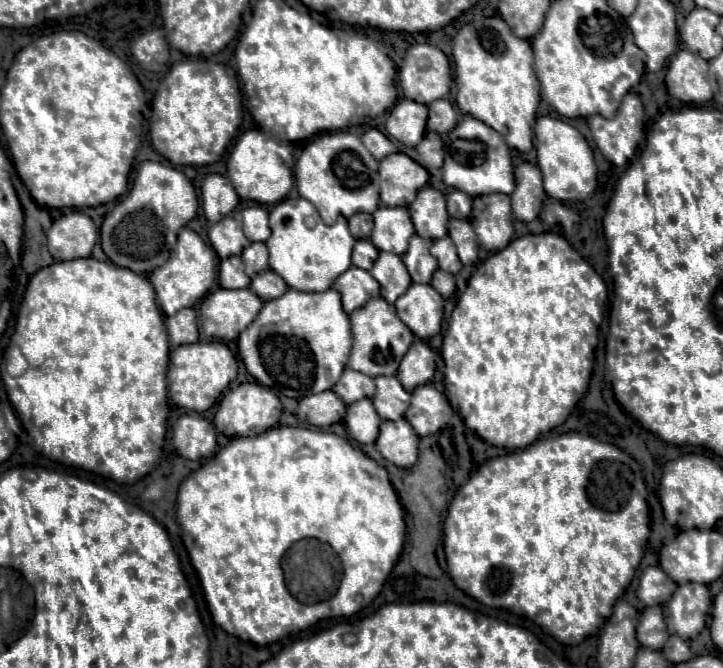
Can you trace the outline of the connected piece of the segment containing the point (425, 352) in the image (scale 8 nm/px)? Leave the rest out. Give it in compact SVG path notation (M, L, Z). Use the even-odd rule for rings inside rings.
M414 340L414 344L410 346L410 350L406 352L406 356L402 358L402 364L398 368L398 380L402 380L402 386L412 392L416 386L428 384L434 376L434 352L432 348L422 342L422 340Z

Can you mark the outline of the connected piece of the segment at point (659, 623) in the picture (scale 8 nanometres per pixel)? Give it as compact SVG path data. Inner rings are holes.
M660 606L646 608L640 614L638 640L644 648L654 648L654 650L664 648L664 642L668 640L668 632L666 632L666 624L664 624L664 616L662 616Z

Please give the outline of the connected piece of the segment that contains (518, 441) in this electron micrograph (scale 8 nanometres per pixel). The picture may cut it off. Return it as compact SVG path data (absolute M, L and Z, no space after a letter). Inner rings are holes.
M544 232L542 234L528 234L522 238L512 240L502 252L492 254L468 280L468 288L456 302L448 330L444 332L444 344L442 344L442 358L444 358L444 383L445 395L454 410L460 410L460 416L464 418L464 424L474 430L484 442L492 446L502 446L502 448L526 448L530 446L540 434L560 426L570 412L577 406L588 390L592 366L595 364L596 344L599 343L599 326L603 319L603 305L609 302L607 288L604 280L596 274L596 270L582 258L582 256L572 247L562 236L556 233Z

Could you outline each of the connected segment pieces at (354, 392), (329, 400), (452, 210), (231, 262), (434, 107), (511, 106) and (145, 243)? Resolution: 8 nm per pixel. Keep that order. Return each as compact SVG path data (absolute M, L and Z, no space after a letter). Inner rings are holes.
M346 368L342 378L338 380L338 384L332 388L334 392L338 392L338 396L346 402L358 402L362 398L372 398L376 388L374 388L374 380L362 372L354 372L352 368Z
M332 390L312 394L300 400L298 418L312 426L328 428L336 422L342 422L344 416L346 416L346 404Z
M454 190L446 196L446 204L448 204L448 214L452 218L468 218L470 216L470 206L472 206L472 198L460 190Z
M230 256L220 264L220 284L222 288L248 288L250 278L244 272L240 256Z
M436 100L434 104L425 104L430 108L426 124L427 130L434 130L438 134L450 132L456 126L456 110L448 100Z
M492 16L462 26L452 42L452 56L456 64L458 108L502 134L510 148L528 152L532 148L532 124L540 102L540 82L534 72L530 42L514 36L500 16Z
M142 162L132 190L102 222L102 250L116 266L128 268L136 274L148 274L168 260L180 228L196 218L196 212L198 194L184 172L160 162Z

